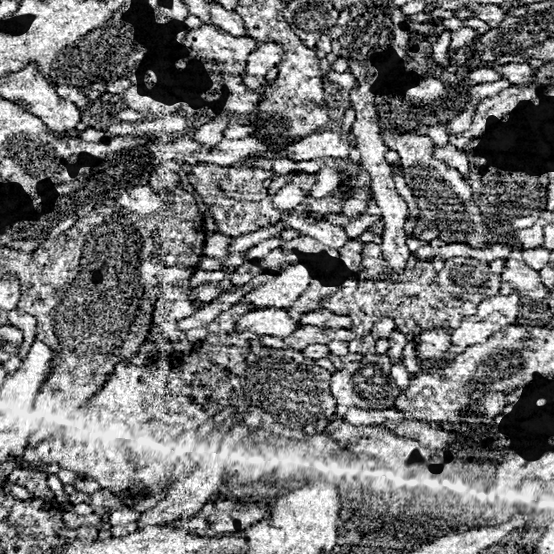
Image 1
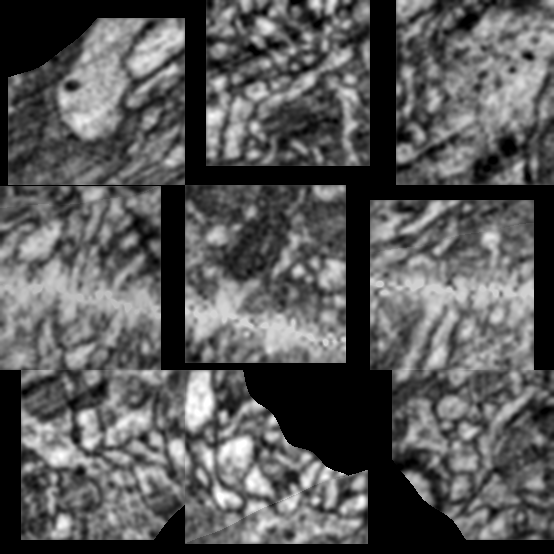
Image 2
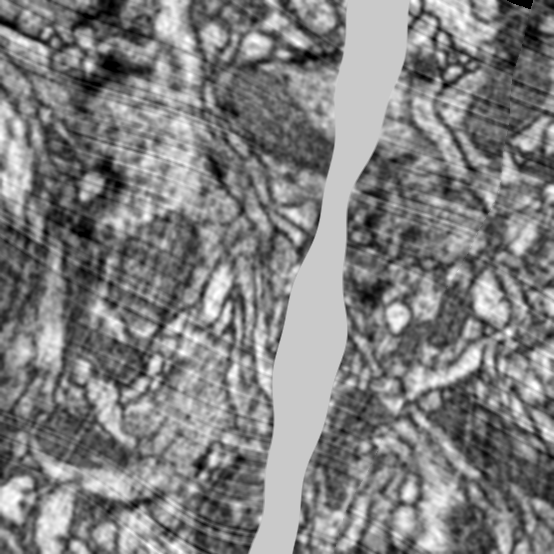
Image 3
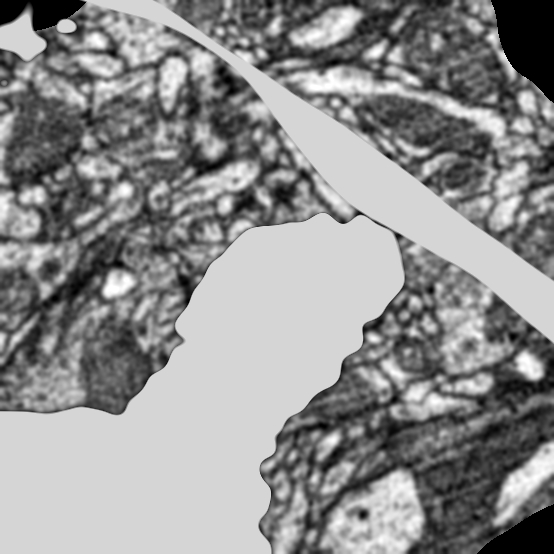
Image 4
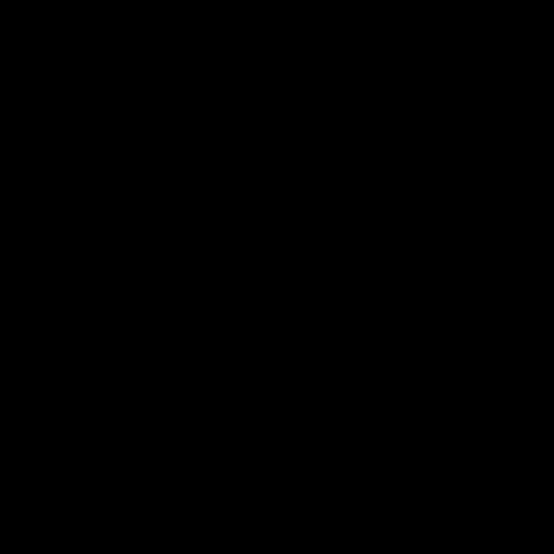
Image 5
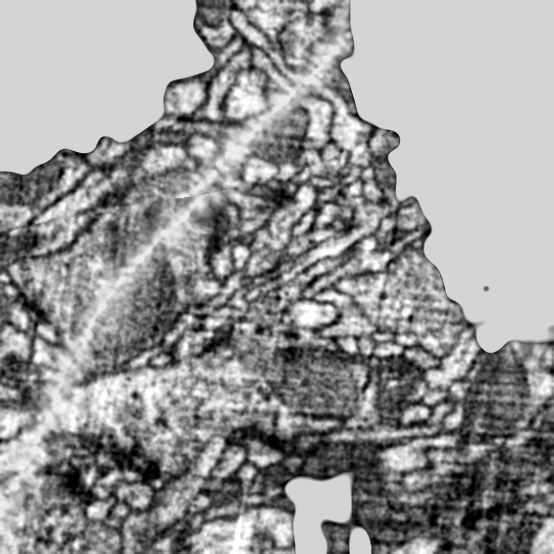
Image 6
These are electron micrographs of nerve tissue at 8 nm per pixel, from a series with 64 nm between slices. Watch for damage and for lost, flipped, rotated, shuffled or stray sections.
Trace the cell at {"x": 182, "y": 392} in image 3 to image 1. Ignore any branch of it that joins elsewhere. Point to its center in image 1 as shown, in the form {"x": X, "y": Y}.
{"x": 411, "y": 297}

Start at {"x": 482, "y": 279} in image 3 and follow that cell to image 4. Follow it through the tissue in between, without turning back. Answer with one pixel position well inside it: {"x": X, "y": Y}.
{"x": 173, "y": 72}

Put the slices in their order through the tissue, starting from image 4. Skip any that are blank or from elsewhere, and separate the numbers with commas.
4, 1, 2, 6, 3

